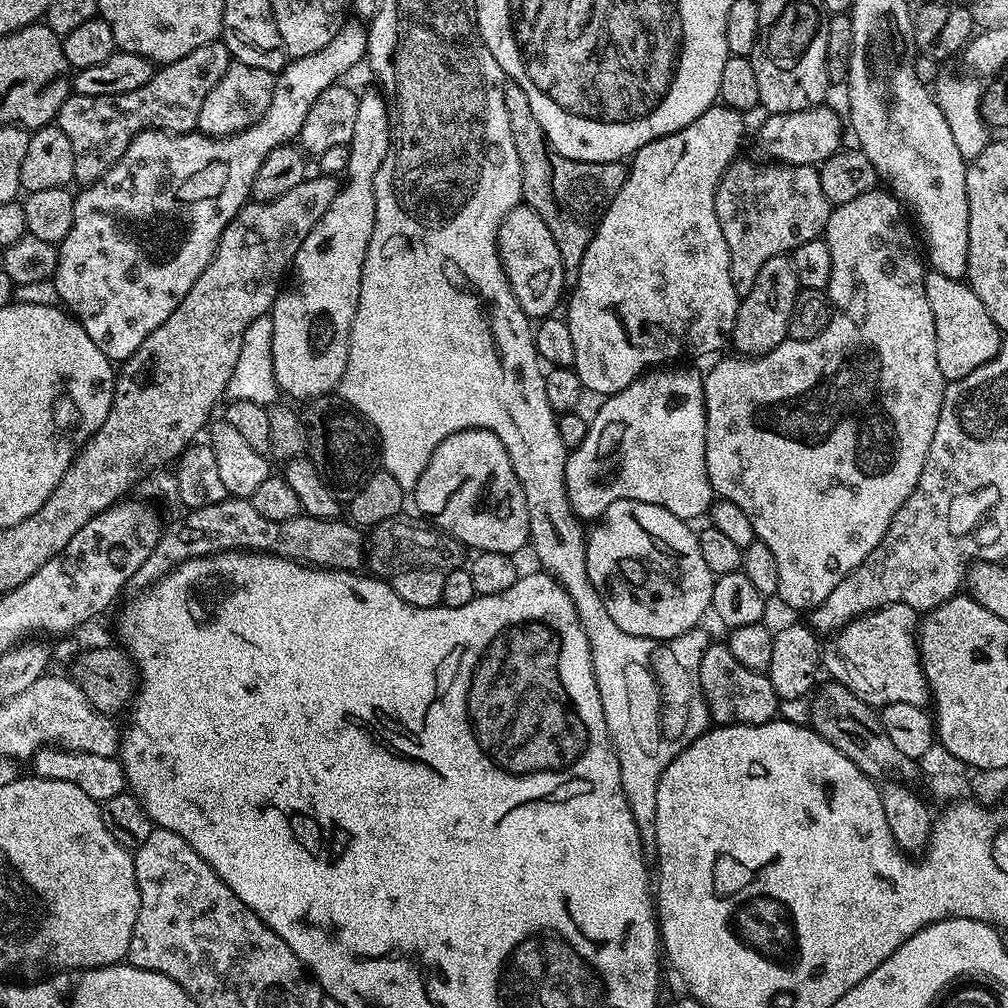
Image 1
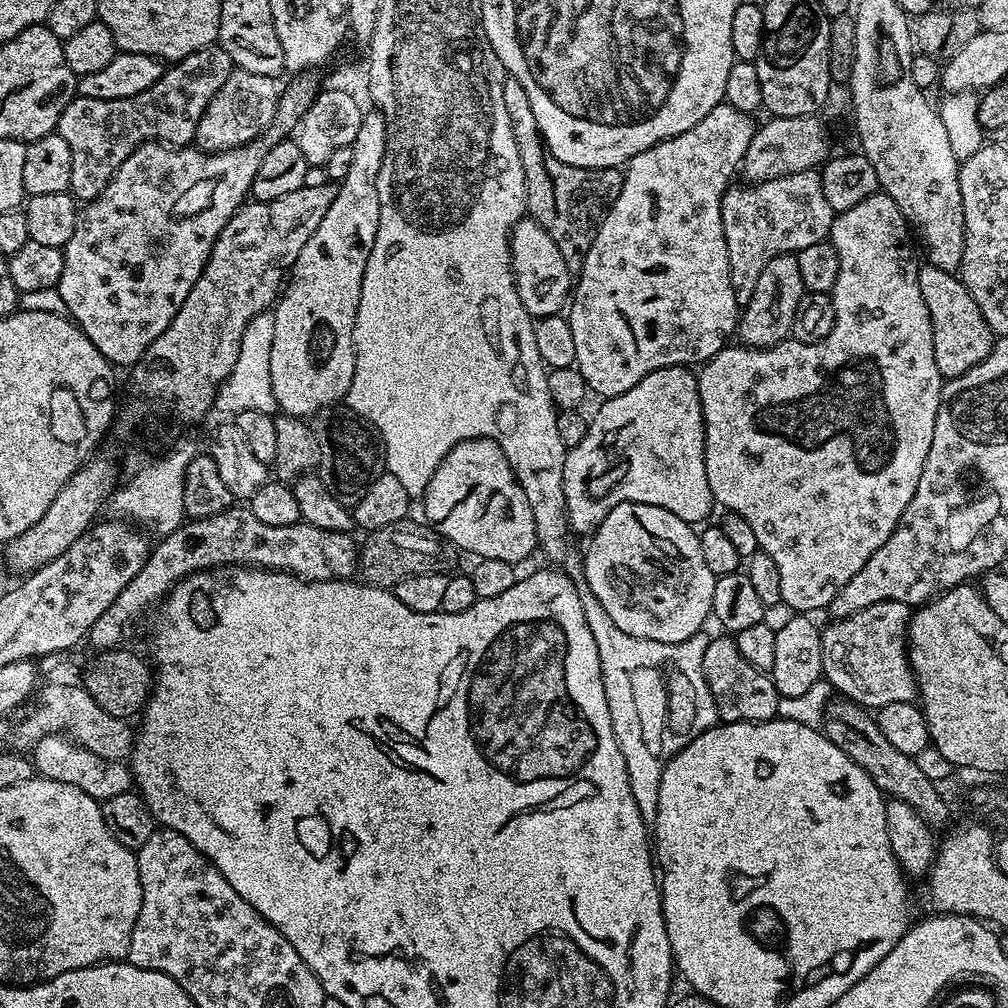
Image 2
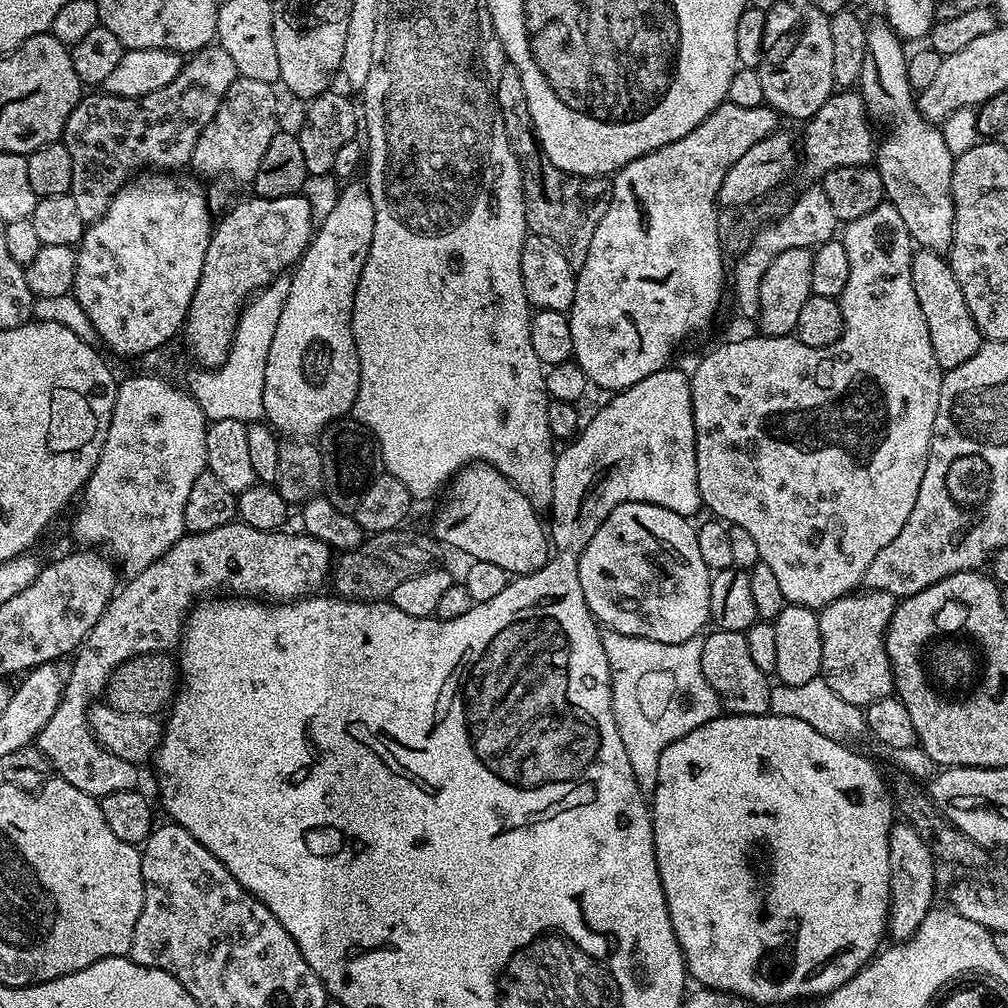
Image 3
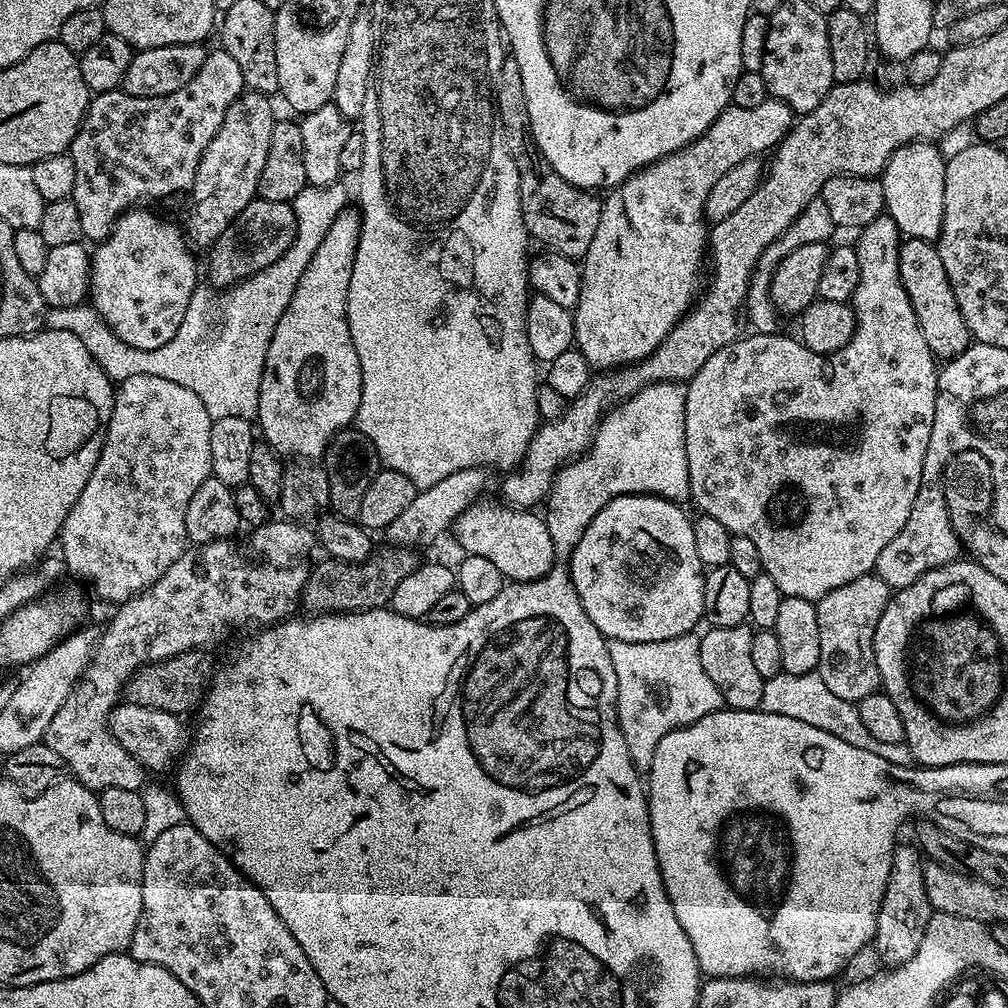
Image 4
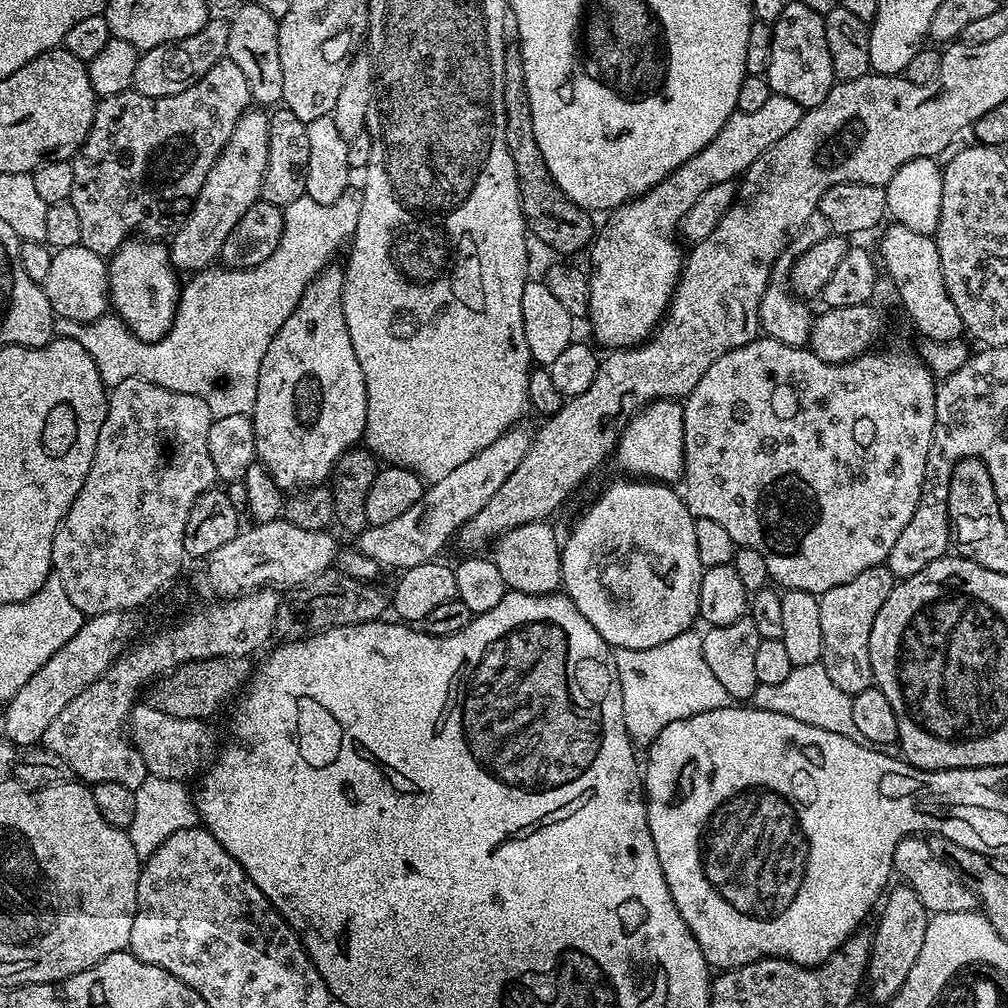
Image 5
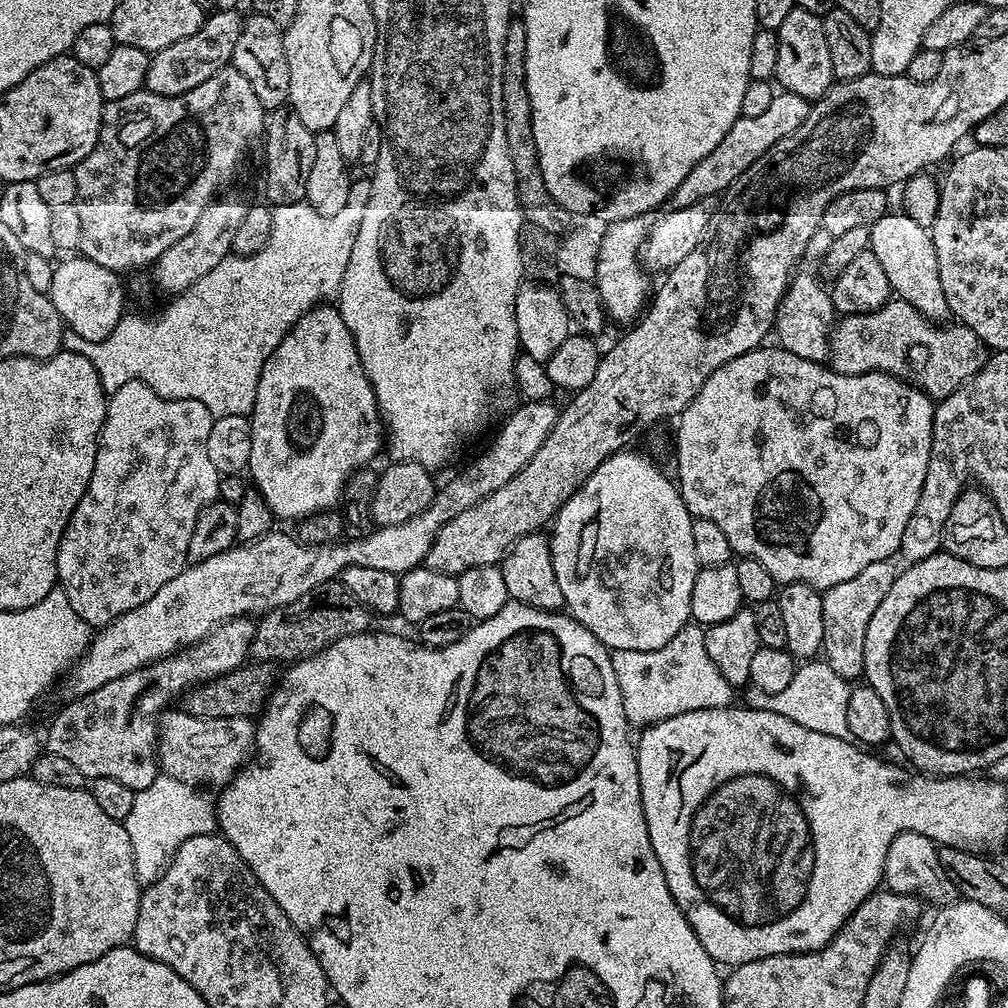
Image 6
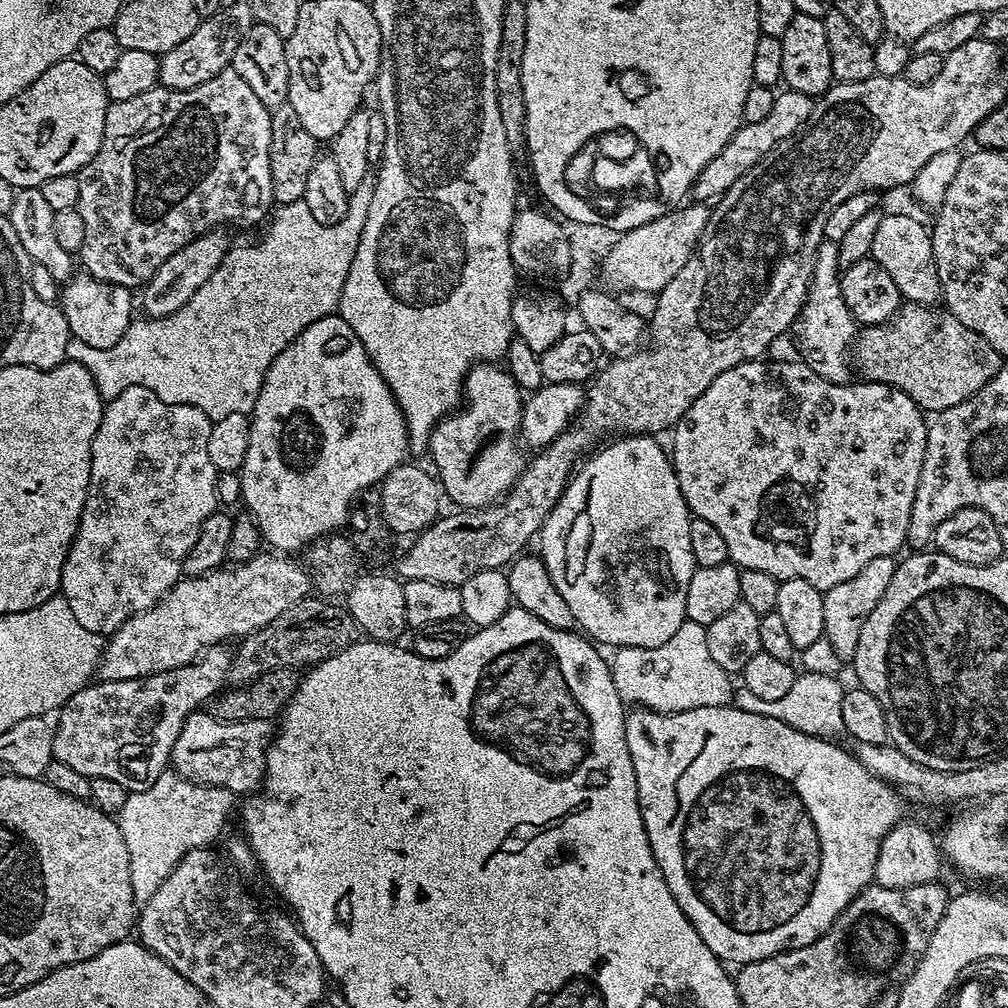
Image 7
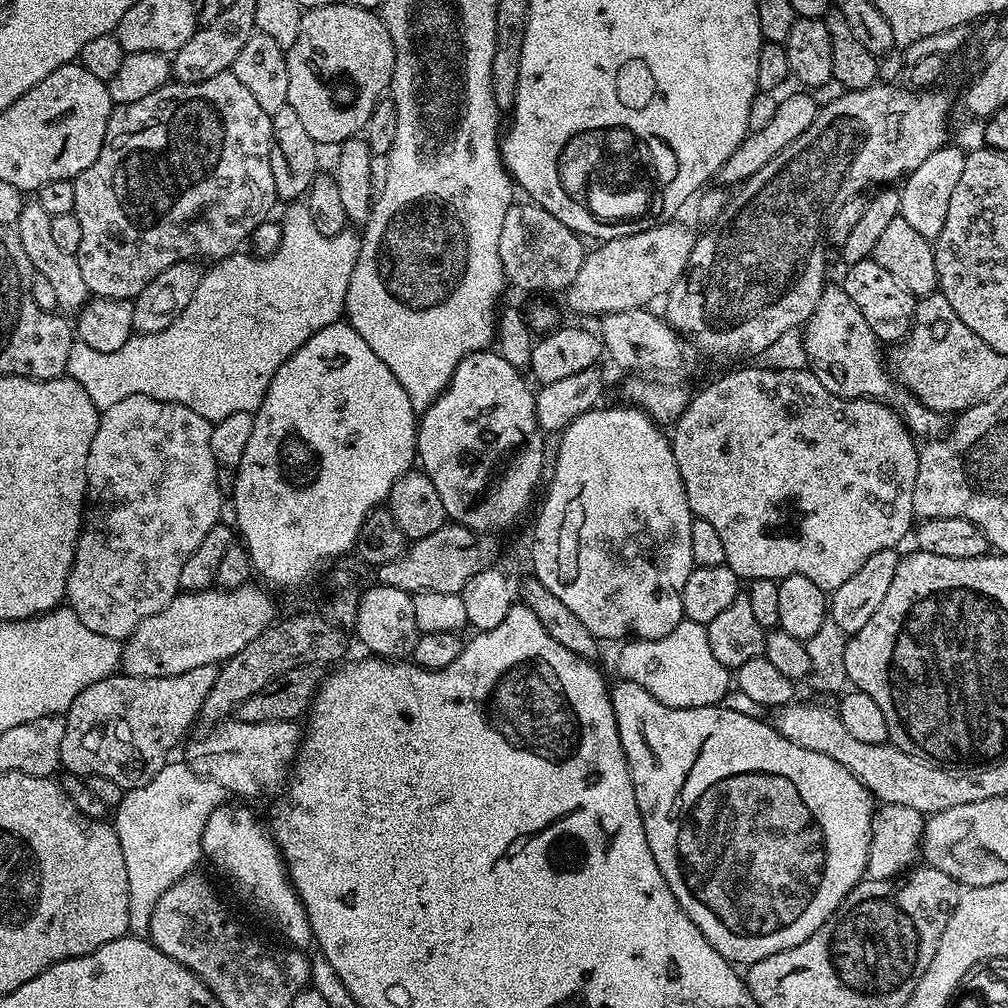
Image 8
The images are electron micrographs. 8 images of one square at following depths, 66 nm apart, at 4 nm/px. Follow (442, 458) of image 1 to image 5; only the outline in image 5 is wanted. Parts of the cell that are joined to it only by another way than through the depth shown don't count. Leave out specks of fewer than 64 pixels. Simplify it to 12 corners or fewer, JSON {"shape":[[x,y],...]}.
{"shape":[[551,523],[511,528],[494,559],[508,590],[550,596],[561,587]]}

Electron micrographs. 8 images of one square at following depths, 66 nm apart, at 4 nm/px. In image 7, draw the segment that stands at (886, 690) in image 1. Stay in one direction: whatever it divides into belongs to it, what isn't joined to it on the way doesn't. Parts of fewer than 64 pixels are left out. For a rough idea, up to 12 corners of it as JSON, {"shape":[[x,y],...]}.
{"shape":[[874,558],[824,592],[823,639],[851,662],[897,561]]}

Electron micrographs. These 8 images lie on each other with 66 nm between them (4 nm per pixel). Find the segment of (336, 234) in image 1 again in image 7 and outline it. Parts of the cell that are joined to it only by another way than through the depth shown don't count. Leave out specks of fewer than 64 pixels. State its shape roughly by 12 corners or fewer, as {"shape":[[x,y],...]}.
{"shape":[[339,314],[266,370],[240,499],[296,554],[409,455]]}

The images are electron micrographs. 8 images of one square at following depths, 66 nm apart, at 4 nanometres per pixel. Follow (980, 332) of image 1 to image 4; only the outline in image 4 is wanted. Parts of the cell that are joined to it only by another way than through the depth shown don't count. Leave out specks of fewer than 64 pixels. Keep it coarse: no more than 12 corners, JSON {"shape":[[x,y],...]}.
{"shape":[[905,239],[900,277],[922,338],[947,362],[973,338],[937,245]]}

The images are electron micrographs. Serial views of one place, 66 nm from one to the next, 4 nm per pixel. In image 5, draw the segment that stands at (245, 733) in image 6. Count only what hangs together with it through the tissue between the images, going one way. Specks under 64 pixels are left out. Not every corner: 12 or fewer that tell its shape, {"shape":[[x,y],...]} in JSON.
{"shape":[[147,702],[126,721],[149,776],[181,782],[217,755],[203,720]]}

